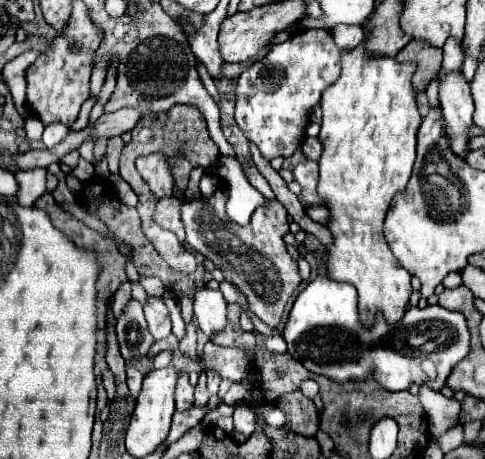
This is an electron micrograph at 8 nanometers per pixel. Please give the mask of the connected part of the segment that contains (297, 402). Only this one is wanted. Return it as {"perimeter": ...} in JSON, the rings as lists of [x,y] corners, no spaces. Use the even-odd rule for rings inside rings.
{"perimeter":[[[299,389],[279,397],[277,407],[285,413],[285,429],[289,433],[315,437],[319,431],[319,411],[313,401],[309,401]]]}

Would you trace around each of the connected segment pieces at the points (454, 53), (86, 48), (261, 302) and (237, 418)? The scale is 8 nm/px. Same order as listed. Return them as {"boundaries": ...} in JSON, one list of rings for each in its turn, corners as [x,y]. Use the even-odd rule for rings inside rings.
{"boundaries":[[[[449,37],[443,47],[443,73],[461,73],[463,59],[465,59],[465,55],[461,51],[461,43],[457,39]]],[[[73,1],[71,17],[61,33],[47,43],[35,63],[27,69],[27,105],[29,111],[43,123],[63,123],[71,127],[79,115],[81,105],[89,99],[89,77],[93,71],[93,57],[103,41],[103,31],[93,23],[89,9],[81,1]]],[[[217,189],[205,199],[185,199],[181,197],[181,217],[187,233],[187,245],[211,259],[217,269],[223,271],[225,281],[235,283],[247,297],[251,311],[271,329],[277,329],[283,307],[301,283],[297,273],[297,261],[291,259],[283,243],[283,235],[289,231],[287,211],[279,201],[271,201],[269,207],[261,207],[253,213],[247,227],[239,227],[225,217],[227,189]]],[[[237,405],[235,413],[233,413],[233,421],[235,421],[235,431],[243,433],[243,435],[251,435],[255,431],[255,413],[251,411],[249,405]]]]}

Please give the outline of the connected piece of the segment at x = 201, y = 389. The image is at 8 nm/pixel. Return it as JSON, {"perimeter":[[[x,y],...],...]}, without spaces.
{"perimeter":[[[201,373],[199,383],[195,387],[195,407],[203,409],[207,403],[209,403],[209,391],[207,391],[207,385],[205,385],[205,373]]]}

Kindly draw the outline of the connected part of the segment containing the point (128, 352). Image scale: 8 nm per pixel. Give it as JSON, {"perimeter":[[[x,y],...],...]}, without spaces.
{"perimeter":[[[131,301],[125,309],[125,313],[117,319],[117,341],[119,341],[119,351],[121,357],[127,363],[139,363],[141,359],[149,357],[151,345],[153,345],[153,335],[149,333],[143,307],[139,301]]]}

